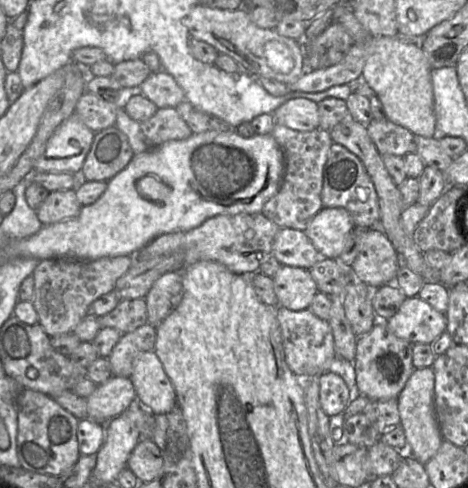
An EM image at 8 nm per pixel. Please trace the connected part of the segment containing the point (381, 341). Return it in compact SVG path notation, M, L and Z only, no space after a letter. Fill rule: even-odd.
M378 321L366 334L357 338L354 377L360 394L370 400L397 398L415 370L412 363L413 344L395 336L386 322Z

